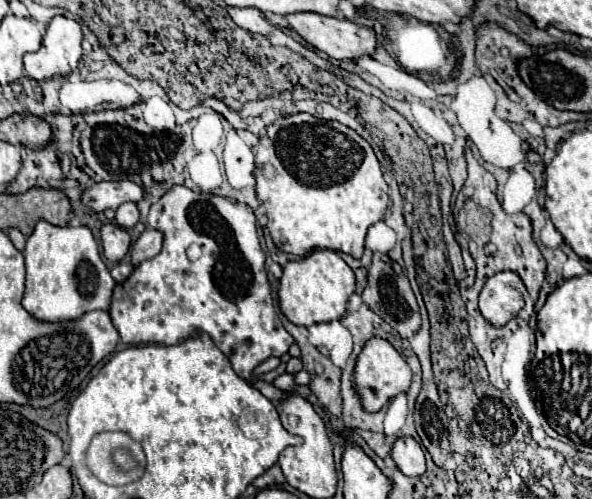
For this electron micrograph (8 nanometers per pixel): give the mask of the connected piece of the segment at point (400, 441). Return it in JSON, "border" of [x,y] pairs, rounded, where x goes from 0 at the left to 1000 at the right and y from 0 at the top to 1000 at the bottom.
{"border":[[[672,876],[662,892],[662,920],[669,936],[693,956],[706,956],[720,944],[716,904],[696,876]]]}

